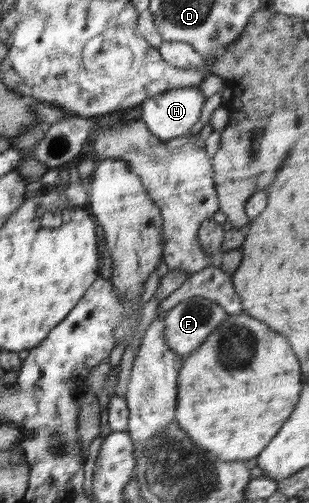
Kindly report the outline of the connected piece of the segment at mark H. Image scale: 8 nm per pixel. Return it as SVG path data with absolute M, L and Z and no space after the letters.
M196 85L174 88L146 99L141 108L141 120L146 123L146 127L148 127L151 134L166 142L190 134L192 126L200 120L204 102L206 102L206 97L202 95L202 89L196 87Z

